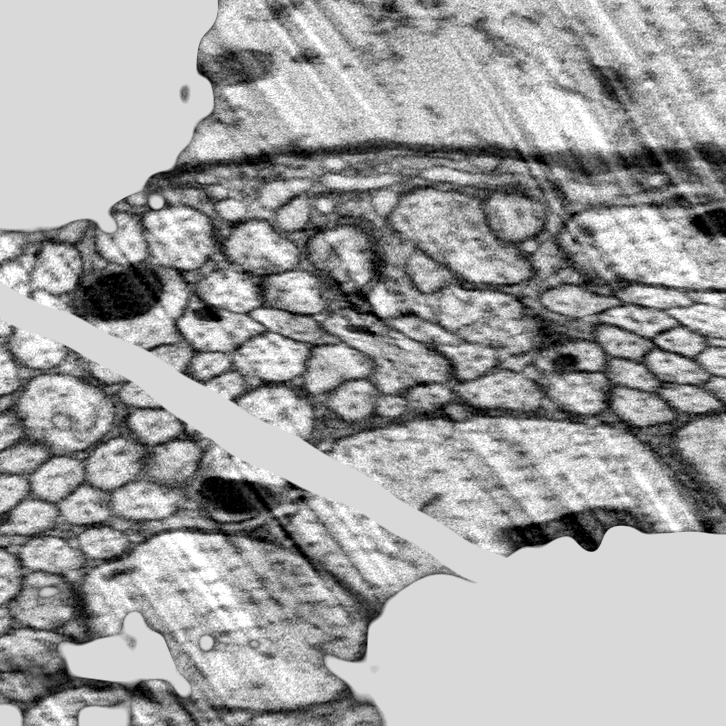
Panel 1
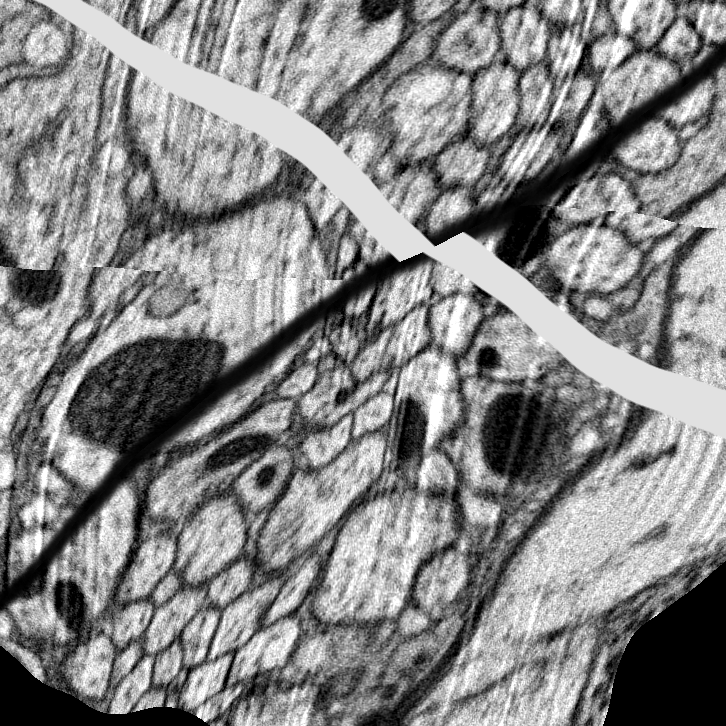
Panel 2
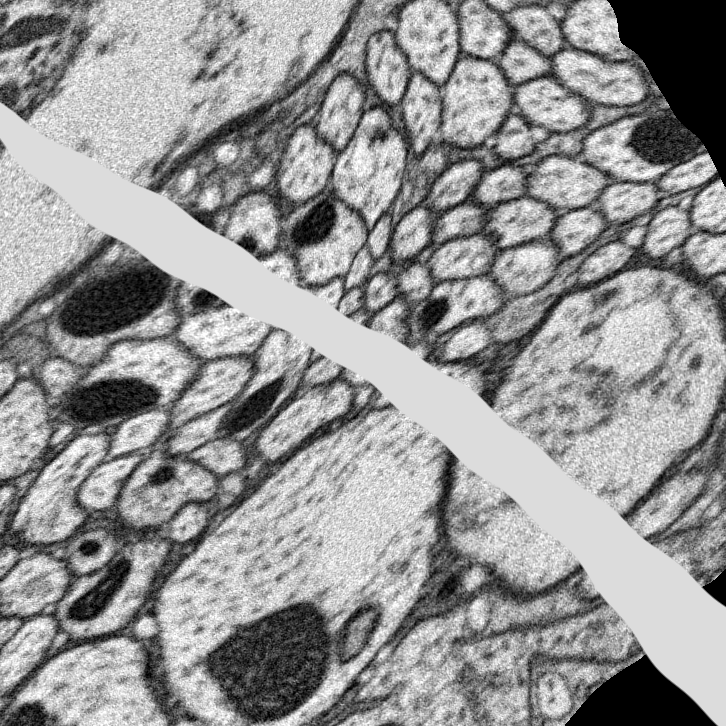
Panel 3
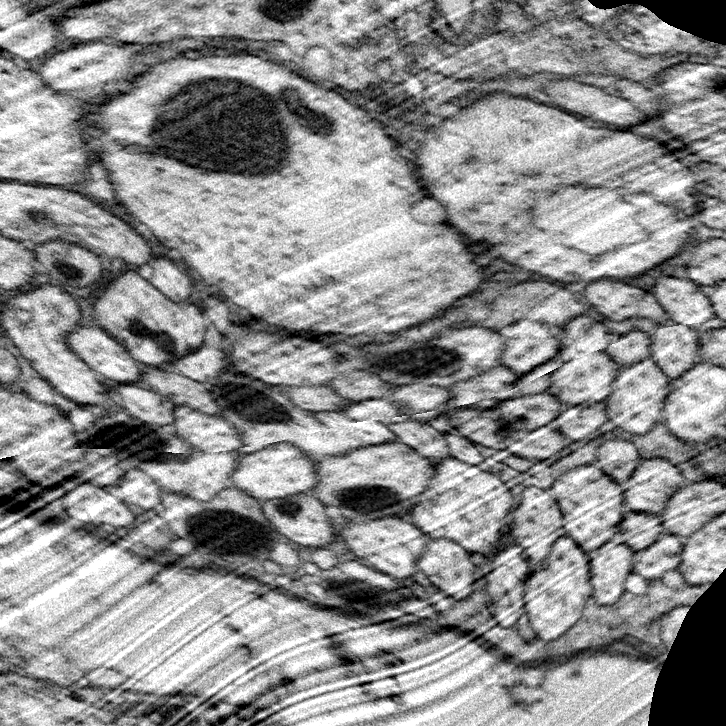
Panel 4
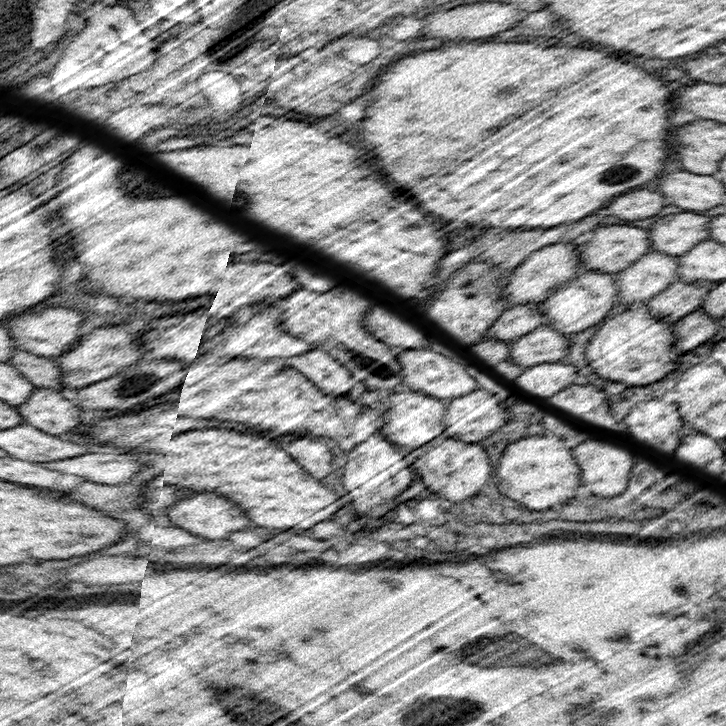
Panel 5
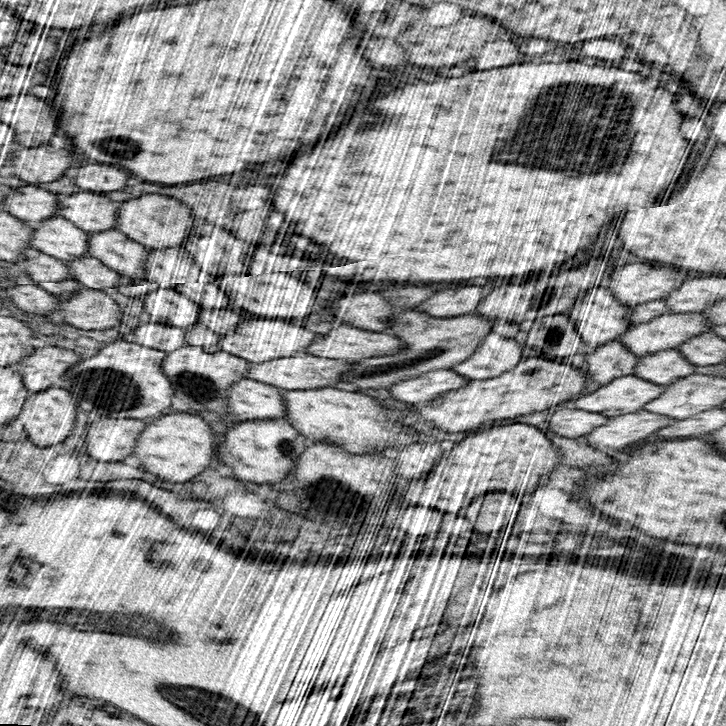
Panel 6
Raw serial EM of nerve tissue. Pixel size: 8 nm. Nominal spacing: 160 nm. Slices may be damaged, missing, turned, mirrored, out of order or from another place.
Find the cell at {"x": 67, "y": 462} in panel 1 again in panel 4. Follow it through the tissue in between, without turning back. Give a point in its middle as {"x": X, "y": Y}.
{"x": 499, "y": 384}

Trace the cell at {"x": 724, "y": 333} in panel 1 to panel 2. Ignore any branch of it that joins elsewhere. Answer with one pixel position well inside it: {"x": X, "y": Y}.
{"x": 200, "y": 684}

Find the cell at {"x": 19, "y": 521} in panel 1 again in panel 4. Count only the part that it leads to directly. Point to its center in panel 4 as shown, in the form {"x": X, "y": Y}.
{"x": 528, "y": 345}

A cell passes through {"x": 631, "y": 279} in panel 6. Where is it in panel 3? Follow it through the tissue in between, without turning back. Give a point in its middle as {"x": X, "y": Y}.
{"x": 22, "y": 653}

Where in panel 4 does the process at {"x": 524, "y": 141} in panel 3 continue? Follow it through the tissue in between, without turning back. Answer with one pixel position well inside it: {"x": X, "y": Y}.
{"x": 620, "y": 460}

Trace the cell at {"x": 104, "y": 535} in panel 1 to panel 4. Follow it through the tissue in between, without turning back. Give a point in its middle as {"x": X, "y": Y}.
{"x": 617, "y": 301}

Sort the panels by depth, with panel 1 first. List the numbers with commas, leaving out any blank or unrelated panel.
1, 5, 6, 2, 3, 4

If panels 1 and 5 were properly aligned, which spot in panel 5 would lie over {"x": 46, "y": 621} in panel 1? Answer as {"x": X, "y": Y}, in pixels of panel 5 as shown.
{"x": 681, "y": 126}

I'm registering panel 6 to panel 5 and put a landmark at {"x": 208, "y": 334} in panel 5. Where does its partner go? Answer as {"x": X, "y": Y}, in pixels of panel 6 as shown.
{"x": 518, "y": 341}

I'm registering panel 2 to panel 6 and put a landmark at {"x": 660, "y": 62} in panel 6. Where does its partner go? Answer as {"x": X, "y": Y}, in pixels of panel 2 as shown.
{"x": 13, "y": 436}

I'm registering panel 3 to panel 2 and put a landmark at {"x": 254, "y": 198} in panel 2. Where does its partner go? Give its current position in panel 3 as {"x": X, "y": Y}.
{"x": 440, "y": 462}

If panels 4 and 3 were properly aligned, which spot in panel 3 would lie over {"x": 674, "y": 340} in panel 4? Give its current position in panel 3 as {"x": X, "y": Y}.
{"x": 608, "y": 207}

